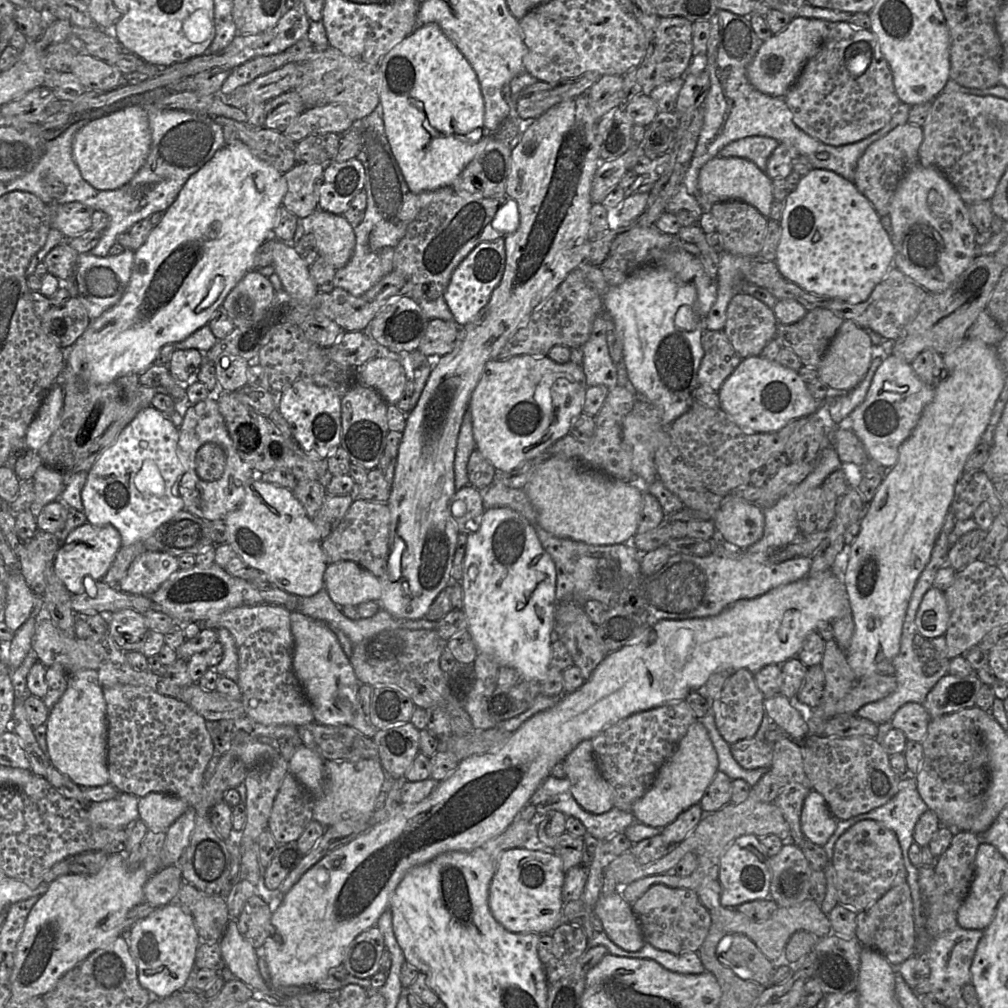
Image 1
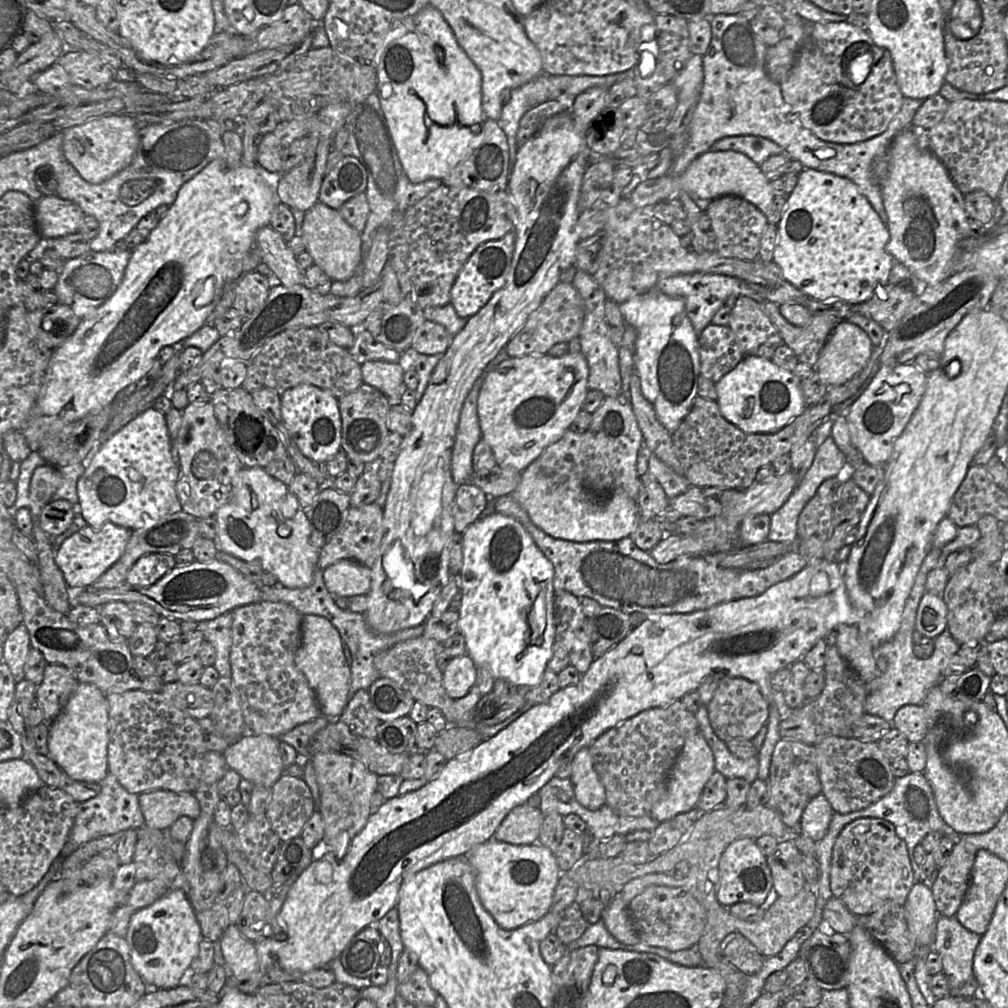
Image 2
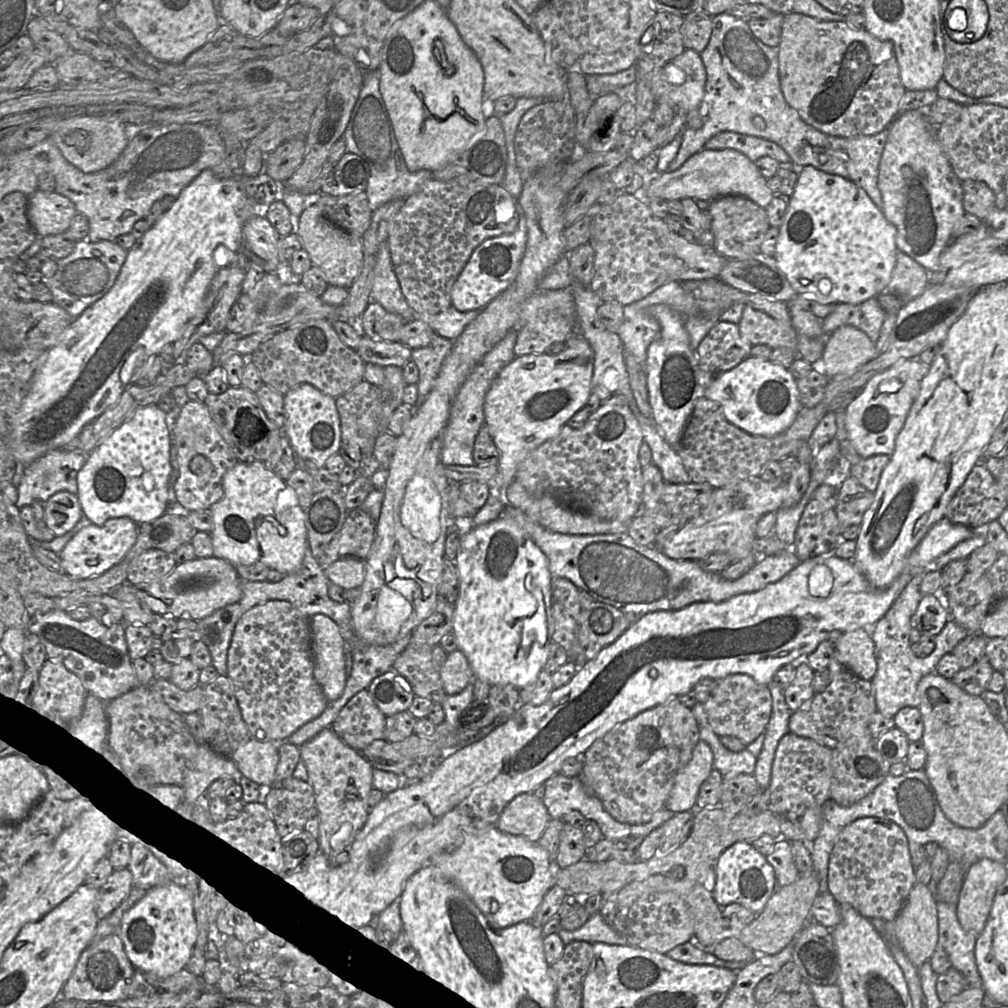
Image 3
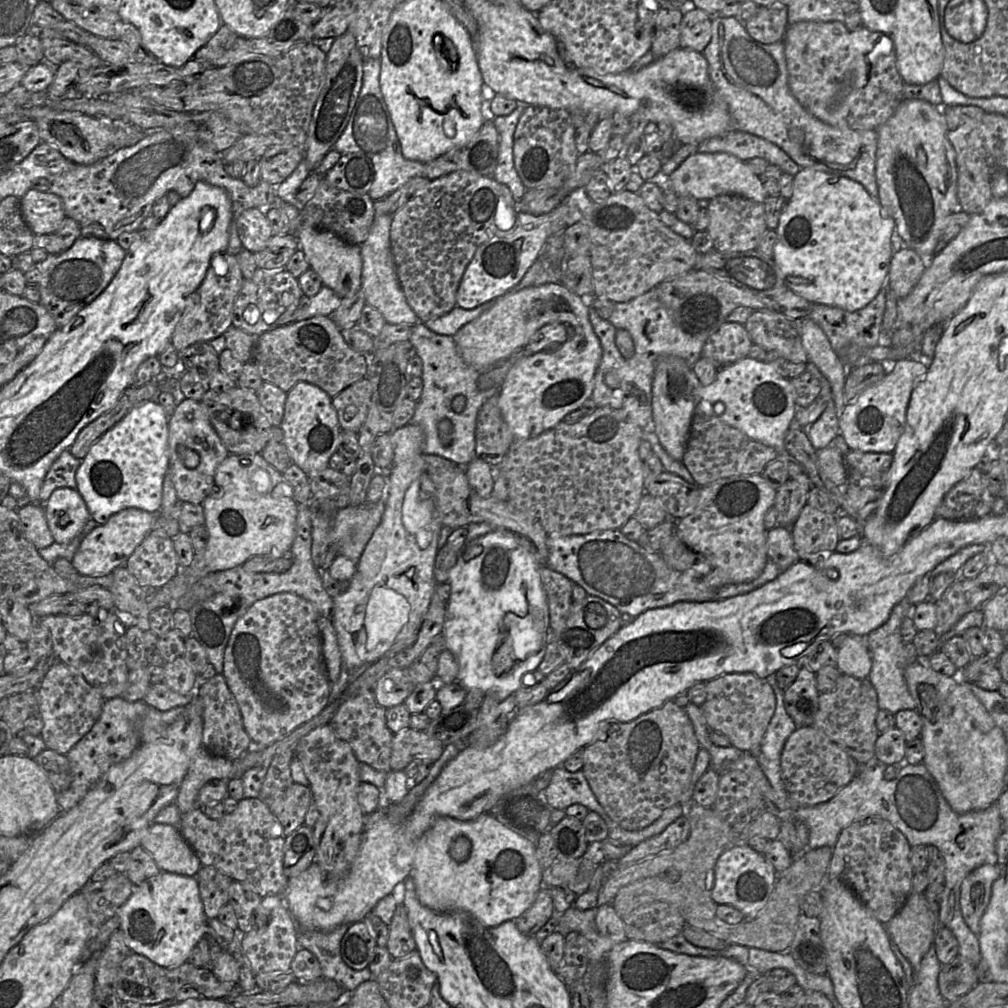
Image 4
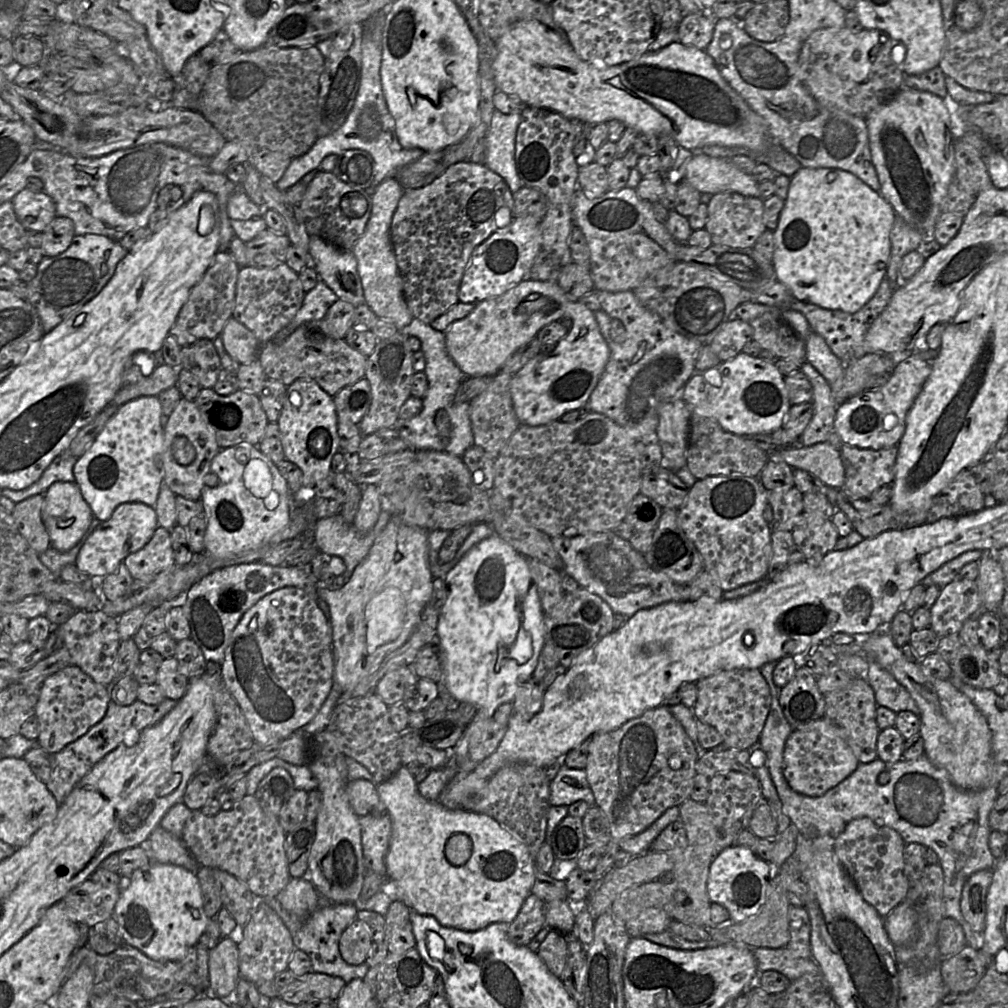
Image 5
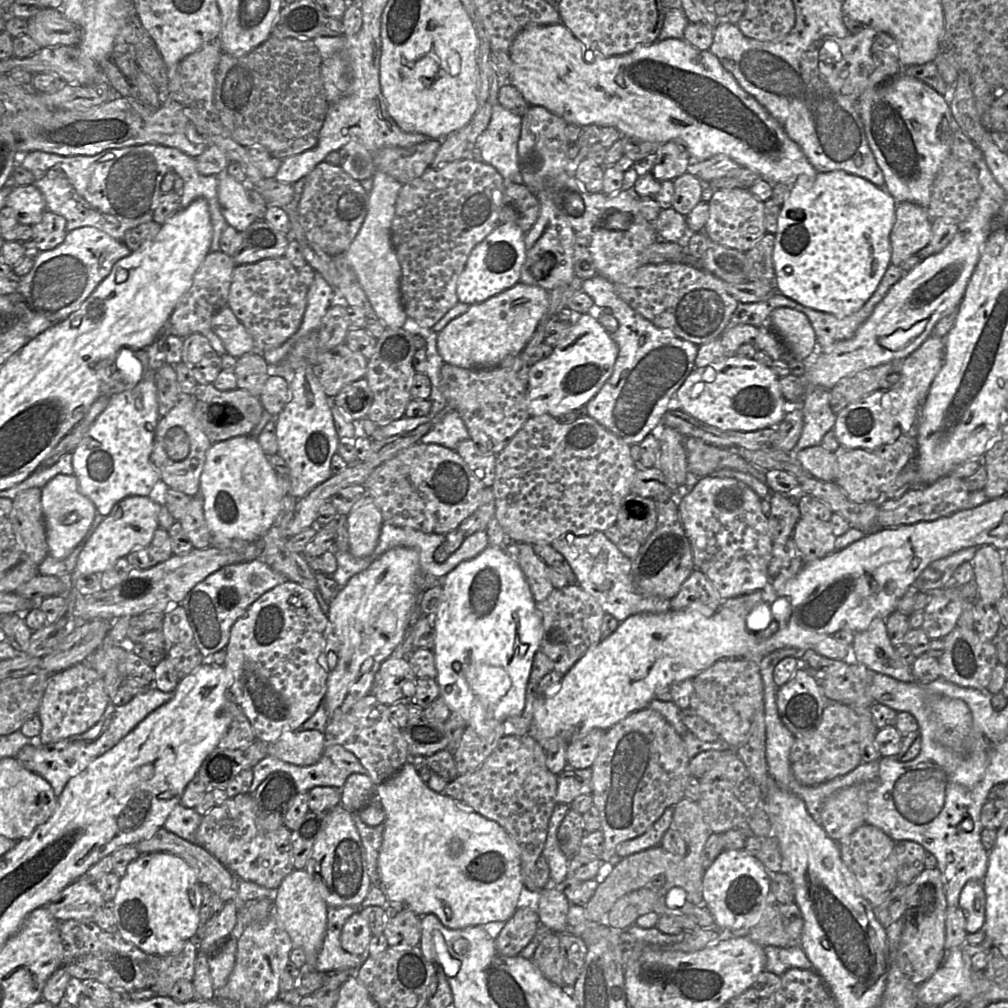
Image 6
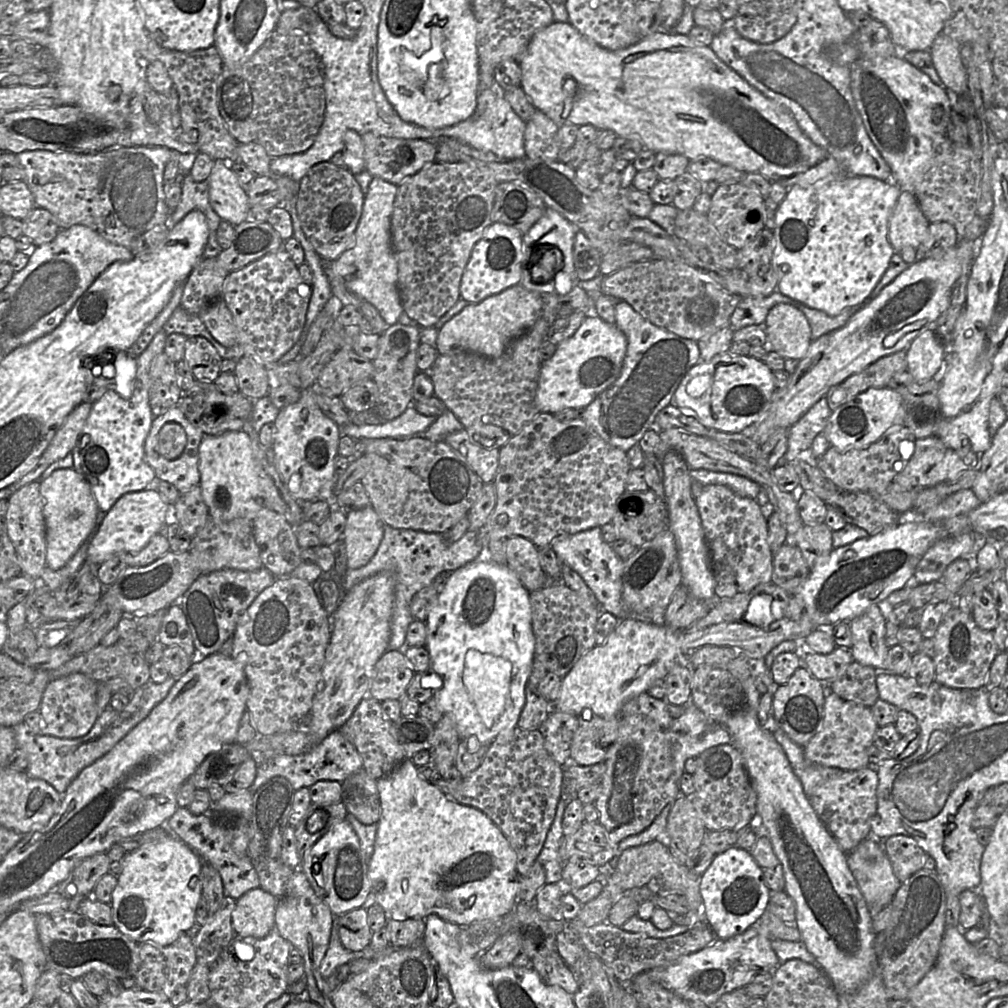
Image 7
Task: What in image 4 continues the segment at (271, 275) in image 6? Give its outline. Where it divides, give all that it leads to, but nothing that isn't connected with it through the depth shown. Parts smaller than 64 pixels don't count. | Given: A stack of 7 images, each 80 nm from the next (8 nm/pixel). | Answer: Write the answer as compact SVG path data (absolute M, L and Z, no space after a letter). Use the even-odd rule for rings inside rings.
M258 268L251 279L244 279L232 309L232 325L259 336L278 326L292 323L292 315L304 296L298 279L286 268Z

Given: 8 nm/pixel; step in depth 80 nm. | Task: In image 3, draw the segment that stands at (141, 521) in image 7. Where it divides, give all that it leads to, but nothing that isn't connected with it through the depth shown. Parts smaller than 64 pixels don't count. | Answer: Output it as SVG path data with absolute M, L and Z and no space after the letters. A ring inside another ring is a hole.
M129 517L110 518L102 526L83 528L59 553L64 573L77 580L103 574L125 558L137 540L138 530L139 525Z

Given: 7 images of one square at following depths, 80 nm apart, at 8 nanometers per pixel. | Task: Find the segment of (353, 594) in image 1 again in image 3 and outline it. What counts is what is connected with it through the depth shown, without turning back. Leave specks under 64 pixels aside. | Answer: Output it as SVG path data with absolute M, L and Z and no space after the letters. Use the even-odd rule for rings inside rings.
M353 556L342 557L332 563L325 574L328 580L343 589L360 588L365 579L365 563Z

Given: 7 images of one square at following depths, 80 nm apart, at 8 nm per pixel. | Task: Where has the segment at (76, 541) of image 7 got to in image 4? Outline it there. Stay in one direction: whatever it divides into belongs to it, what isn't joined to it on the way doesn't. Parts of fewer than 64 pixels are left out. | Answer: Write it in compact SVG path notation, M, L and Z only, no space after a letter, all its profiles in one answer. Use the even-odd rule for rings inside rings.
M55 489L44 503L44 515L55 542L66 544L81 533L90 519L87 505L77 489Z

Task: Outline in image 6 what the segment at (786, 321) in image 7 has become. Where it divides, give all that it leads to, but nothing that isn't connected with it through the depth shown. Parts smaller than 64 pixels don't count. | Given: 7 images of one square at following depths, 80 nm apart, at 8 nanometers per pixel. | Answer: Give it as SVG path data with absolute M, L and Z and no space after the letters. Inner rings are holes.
M788 307L776 308L769 317L769 324L796 359L805 360L816 352L816 334L803 312Z

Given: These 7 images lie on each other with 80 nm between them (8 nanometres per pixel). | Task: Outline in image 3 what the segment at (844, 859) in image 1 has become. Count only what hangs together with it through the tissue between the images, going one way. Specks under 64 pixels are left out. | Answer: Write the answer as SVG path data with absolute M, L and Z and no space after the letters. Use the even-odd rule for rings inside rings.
M862 817L845 826L828 864L828 891L838 904L848 904L867 919L894 921L916 883L904 831L894 822Z

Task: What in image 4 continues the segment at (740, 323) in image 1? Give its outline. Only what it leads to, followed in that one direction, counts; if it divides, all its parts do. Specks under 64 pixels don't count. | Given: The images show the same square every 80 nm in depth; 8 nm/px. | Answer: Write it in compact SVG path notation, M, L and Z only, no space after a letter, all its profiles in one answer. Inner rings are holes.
M754 310L744 324L751 341L767 351L776 351L788 361L809 362L800 334L800 319L770 310Z

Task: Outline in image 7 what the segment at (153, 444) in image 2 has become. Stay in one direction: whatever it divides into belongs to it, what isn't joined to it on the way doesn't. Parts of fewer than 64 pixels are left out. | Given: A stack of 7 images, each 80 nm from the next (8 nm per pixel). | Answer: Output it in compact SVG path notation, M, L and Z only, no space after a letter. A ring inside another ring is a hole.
M162 329L155 334L144 352L132 357L119 351L114 358L114 389L93 403L83 431L72 450L74 469L89 482L99 510L107 513L126 493L145 490L156 477L147 463L144 444L154 415L149 402L152 360L164 351L167 335Z

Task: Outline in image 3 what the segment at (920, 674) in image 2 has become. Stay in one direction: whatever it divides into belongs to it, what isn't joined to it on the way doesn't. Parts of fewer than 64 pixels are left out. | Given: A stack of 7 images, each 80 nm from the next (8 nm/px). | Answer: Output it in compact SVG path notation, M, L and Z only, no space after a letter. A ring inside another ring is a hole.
M933 561L928 567L908 583L899 597L887 613L875 624L871 638L875 645L875 656L877 660L877 671L871 679L875 693L877 712L886 718L893 718L896 713L904 707L919 708L919 696L917 686L919 681L927 674L935 672L939 660L970 633L953 620L949 620L941 632L936 635L936 643L933 652L923 658L917 657L911 650L910 630L912 617L916 612L922 594L920 592L921 581L928 571L932 570Z

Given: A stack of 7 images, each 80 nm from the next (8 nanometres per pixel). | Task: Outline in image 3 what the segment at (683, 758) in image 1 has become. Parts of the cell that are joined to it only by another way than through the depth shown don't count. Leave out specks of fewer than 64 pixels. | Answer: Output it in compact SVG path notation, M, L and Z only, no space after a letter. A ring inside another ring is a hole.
M700 739L691 760L677 773L664 808L674 813L694 811L700 787L713 769L712 751Z

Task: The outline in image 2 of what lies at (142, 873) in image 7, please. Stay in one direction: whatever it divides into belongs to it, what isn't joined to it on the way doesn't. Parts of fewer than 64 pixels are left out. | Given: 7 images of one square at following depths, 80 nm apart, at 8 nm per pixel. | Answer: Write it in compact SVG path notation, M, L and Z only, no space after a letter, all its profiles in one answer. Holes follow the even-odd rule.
M170 889L153 904L134 912L125 939L131 963L144 982L158 989L169 989L181 984L186 969L197 954L202 934L196 912L185 892Z

